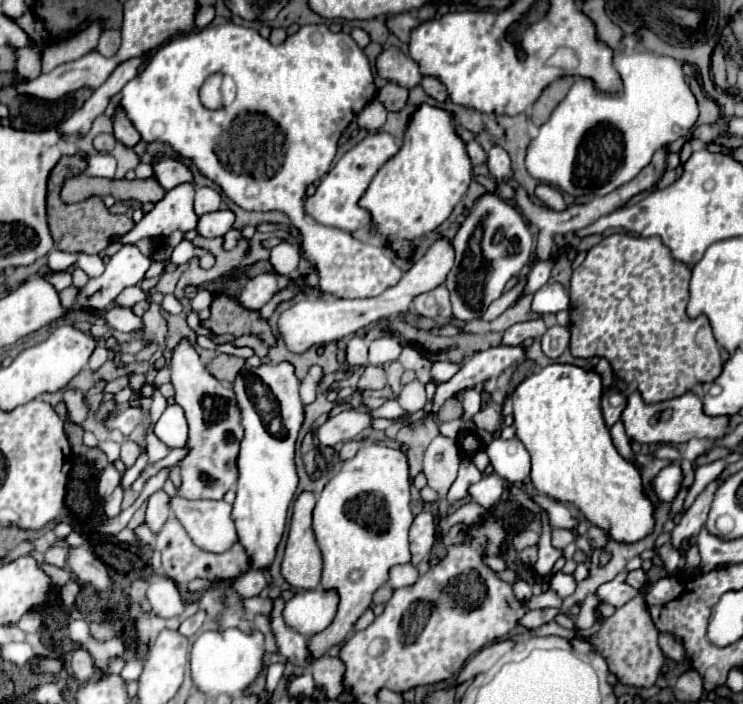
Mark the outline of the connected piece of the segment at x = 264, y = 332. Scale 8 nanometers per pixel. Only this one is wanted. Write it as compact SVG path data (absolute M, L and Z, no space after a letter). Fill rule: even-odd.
M219 295L213 299L211 317L207 321L201 321L201 325L215 335L257 335L267 347L273 347L277 343L275 335L269 329L269 323L259 319L257 311L241 307L235 299L229 299L227 295Z

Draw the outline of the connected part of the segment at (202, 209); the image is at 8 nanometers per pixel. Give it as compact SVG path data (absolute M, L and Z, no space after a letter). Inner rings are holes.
M199 187L195 191L195 213L205 215L211 211L217 211L221 205L221 195L215 189L209 187Z

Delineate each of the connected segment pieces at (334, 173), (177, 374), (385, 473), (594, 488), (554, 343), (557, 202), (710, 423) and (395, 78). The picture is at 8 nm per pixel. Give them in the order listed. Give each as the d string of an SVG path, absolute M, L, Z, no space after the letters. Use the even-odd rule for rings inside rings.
M373 133L367 135L363 141L359 141L355 147L351 147L339 161L337 165L323 175L321 183L317 185L315 193L305 199L305 211L321 225L329 227L339 227L343 231L355 233L363 223L371 221L371 215L367 209L359 207L359 199L363 197L365 189L369 187L371 179L375 173L381 169L385 161L389 161L399 147L395 145L393 137L389 133Z
M181 339L173 351L171 351L171 383L175 387L175 403L179 403L185 409L185 417L189 423L189 455L179 463L183 471L183 483L177 491L177 495L185 499L223 499L229 487L237 483L237 453L239 453L239 441L243 437L241 427L241 415L235 403L235 395L229 383L219 383L201 363L195 347L189 339Z
M363 445L357 455L345 463L339 465L339 471L333 473L333 477L327 481L323 487L321 495L317 497L317 505L313 509L313 531L317 537L317 543L321 543L321 553L323 553L323 579L321 585L325 589L337 589L339 593L339 609L333 619L333 623L313 635L309 639L309 649L313 657L323 655L329 651L333 645L341 643L347 633L353 629L353 623L363 615L363 611L371 605L371 595L387 583L389 579L389 569L397 563L409 563L411 553L409 553L409 527L413 523L413 513L409 505L409 463L407 457L401 449L393 449L387 445ZM351 571L361 571L359 581L351 581L349 575Z
M553 363L539 373L527 377L511 395L517 437L531 455L531 481L537 491L557 499L569 501L581 509L585 519L599 529L607 531L615 541L633 543L653 531L653 505L643 493L639 471L633 463L623 459L615 449L609 427L601 415L601 375L593 369L581 369L577 365Z
M561 325L547 329L545 335L541 337L541 347L547 357L557 359L569 347L569 329L561 327Z
M537 185L535 187L535 197L539 201L543 201L549 209L555 209L555 211L565 211L567 209L567 205L563 201L563 195L551 185Z
M633 391L629 397L627 397L627 407L621 415L621 421L625 423L625 431L627 435L637 441L637 443L649 443L649 445L657 445L657 443L687 443L691 439L697 439L697 437L723 437L725 435L725 429L727 429L727 417L709 417L703 413L703 405L701 405L701 399L687 391L683 393L681 397L675 397L673 403L655 403L655 405L647 405L639 391ZM663 409L673 409L669 421L659 421L659 415Z
M389 47L381 51L381 55L377 57L377 75L405 89L411 89L421 81L419 63L415 63L399 47Z

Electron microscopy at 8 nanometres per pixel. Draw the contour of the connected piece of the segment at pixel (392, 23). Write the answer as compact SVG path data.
M401 13L401 15L389 17L385 25L393 35L397 35L401 41L407 43L409 35L411 35L411 29L415 29L419 25L419 21L411 13Z

